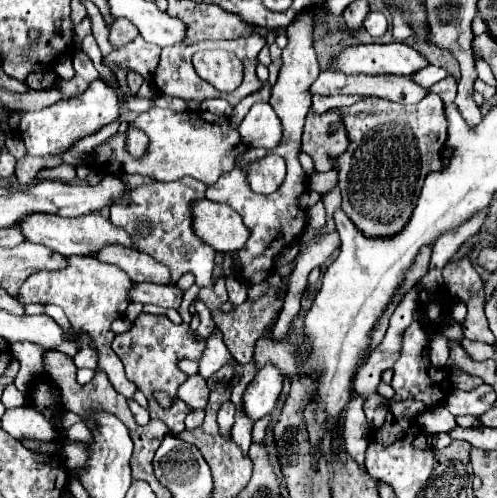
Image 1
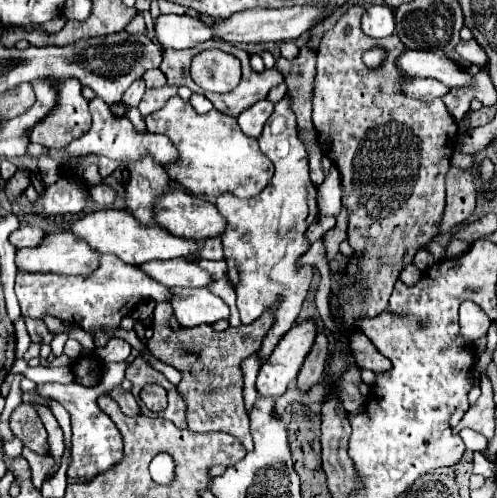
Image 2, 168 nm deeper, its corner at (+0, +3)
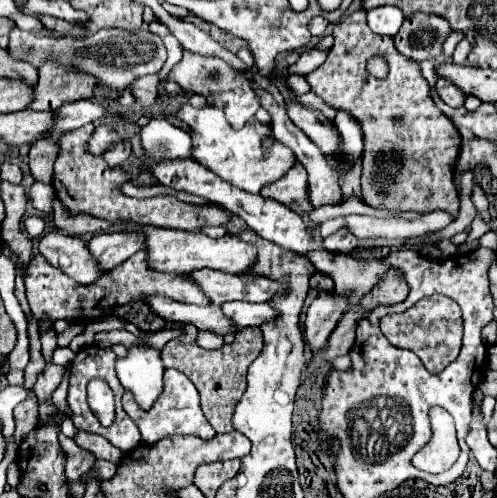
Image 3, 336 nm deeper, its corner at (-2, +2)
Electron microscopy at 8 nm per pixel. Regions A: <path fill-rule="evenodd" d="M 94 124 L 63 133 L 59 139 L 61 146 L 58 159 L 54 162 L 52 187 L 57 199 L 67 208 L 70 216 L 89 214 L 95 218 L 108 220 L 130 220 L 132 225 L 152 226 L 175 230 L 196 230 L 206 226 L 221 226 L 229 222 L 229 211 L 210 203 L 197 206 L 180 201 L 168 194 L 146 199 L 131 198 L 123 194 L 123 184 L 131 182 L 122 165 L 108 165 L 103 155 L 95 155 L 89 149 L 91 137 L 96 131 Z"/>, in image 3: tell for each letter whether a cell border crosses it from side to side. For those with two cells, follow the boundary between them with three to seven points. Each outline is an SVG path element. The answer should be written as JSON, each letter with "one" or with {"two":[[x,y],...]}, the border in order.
{"A":"one"}

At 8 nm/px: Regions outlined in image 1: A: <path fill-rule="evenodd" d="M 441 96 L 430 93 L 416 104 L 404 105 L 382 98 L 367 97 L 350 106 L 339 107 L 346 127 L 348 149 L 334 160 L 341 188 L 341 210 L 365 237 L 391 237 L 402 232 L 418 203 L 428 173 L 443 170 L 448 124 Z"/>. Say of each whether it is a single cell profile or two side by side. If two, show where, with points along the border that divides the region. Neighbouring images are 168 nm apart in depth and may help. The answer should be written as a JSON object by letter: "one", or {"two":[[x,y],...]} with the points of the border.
{"A":"one"}

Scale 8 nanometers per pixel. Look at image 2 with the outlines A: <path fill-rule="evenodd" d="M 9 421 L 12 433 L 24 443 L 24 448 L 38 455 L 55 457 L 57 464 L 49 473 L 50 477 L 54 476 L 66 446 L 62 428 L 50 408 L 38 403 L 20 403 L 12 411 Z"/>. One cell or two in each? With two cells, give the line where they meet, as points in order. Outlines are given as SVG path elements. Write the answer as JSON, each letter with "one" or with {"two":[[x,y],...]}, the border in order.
{"A":{"two":[[30,405],[43,424],[50,453]]}}

